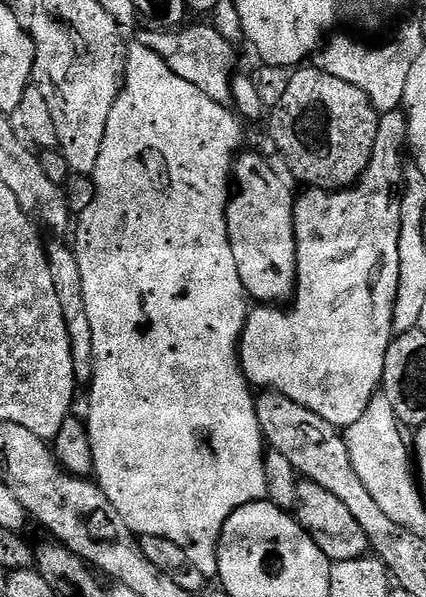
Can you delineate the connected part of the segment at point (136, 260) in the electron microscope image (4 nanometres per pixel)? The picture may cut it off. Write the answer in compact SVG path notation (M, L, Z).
M139 43L129 44L124 84L110 111L94 174L96 198L84 213L79 214L74 240L78 267L82 267L82 289L86 299L86 313L90 315L96 356L96 371L90 382L92 394L88 397L86 416L95 480L106 499L114 503L114 511L126 519L126 527L130 527L132 533L141 538L170 539L182 545L198 571L206 575L217 572L216 555L220 534L224 532L224 524L230 515L238 511L238 507L252 505L269 496L266 440L256 414L257 398L240 364L240 346L244 325L248 322L250 298L242 283L242 275L239 274L238 259L234 257L232 236L228 230L230 186L234 181L234 162L241 152L240 144L244 141L243 127L241 118L227 104L215 102L192 83L186 83L186 79L178 79L178 75L170 71L167 63L154 55L154 51L150 51L150 47Z

